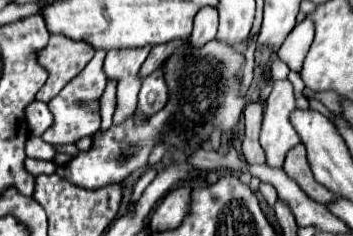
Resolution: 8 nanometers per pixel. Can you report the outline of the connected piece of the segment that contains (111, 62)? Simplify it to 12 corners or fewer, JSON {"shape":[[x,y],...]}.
{"shape":[[152,47],[108,51],[104,73],[118,81],[114,123],[137,108],[138,71]]}

